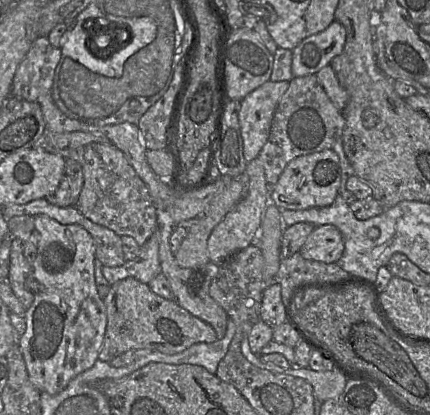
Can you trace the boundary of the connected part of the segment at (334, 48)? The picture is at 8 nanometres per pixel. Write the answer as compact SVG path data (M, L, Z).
M336 20L325 30L304 38L292 49L293 77L316 74L342 52L345 41L345 27Z

